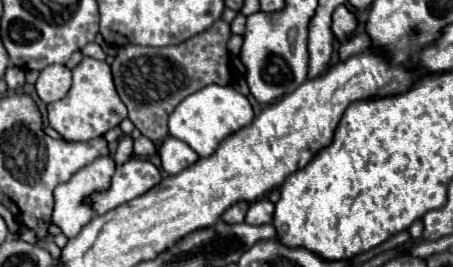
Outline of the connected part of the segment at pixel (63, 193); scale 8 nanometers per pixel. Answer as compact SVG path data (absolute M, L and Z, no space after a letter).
M101 156L97 158L95 162L91 162L89 166L83 166L79 172L75 172L71 176L71 180L67 180L65 184L59 184L53 192L53 198L55 198L55 204L53 204L53 212L51 212L51 224L59 226L61 232L67 236L67 238L73 238L79 234L79 230L95 216L93 212L93 206L87 202L87 198L93 194L93 192L105 192L105 188L109 188L111 184L111 176L115 172L115 162L111 156Z

